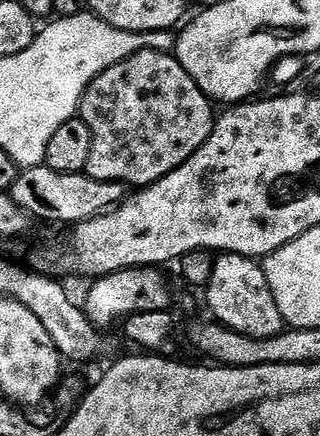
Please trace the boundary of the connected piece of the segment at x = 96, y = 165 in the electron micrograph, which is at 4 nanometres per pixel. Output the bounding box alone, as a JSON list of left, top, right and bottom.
[80,51,216,189]

